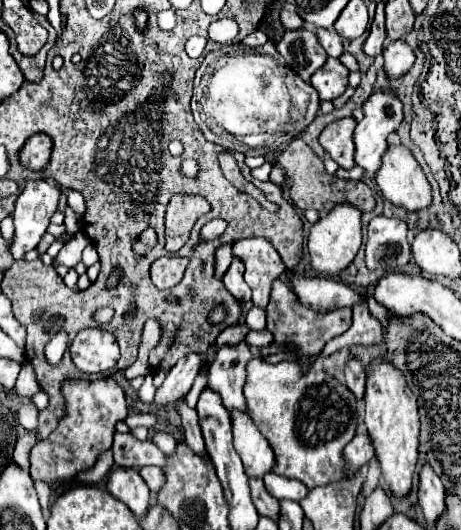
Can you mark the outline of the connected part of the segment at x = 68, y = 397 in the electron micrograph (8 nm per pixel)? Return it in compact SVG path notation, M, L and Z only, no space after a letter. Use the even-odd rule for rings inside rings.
M112 377L94 382L65 380L62 383L62 393L65 411L64 417L58 423L58 429L37 443L29 455L30 475L34 477L34 481L44 481L48 485L72 483L78 473L92 469L98 455L110 449L116 421L128 415L124 391Z

